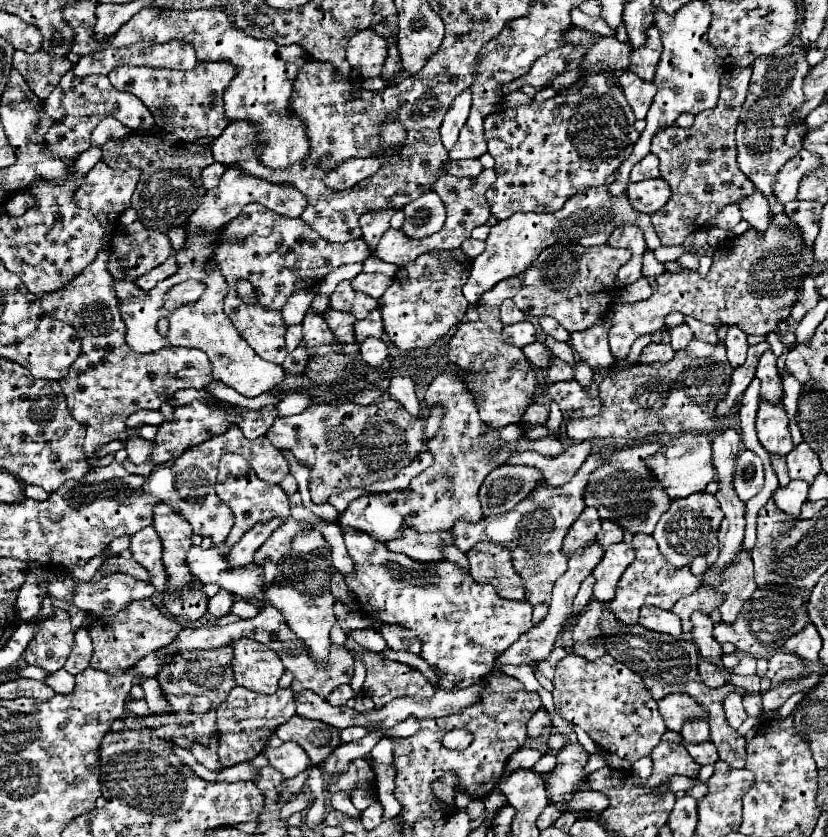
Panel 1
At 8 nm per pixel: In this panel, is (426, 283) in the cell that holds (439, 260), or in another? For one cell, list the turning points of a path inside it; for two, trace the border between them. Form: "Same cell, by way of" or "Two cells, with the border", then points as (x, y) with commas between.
Same cell, by way of (427, 270)

